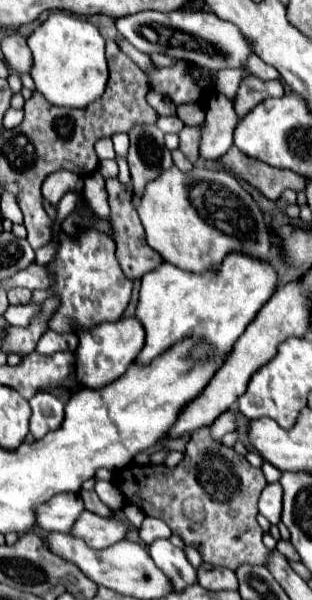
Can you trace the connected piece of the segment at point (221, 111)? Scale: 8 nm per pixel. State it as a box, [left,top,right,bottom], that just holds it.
[200,93,238,159]

